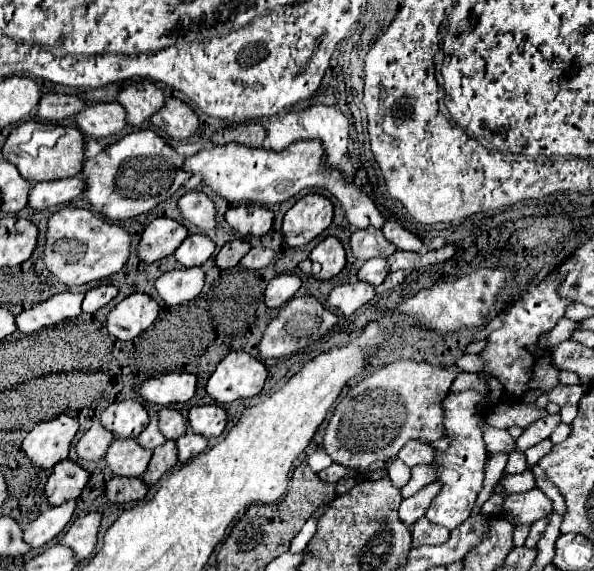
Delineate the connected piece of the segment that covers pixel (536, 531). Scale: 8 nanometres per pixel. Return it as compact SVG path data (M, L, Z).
M543 517L543 519L539 519L539 521L535 521L535 523L531 525L529 537L527 537L527 541L525 541L525 545L527 545L527 547L535 547L535 545L537 545L537 541L543 537L543 531L545 531L547 523L549 523L549 519L547 519L547 517Z

